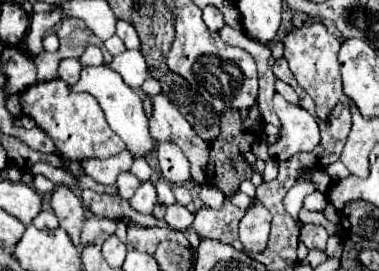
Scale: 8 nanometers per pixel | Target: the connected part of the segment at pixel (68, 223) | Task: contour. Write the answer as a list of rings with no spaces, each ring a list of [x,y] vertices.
[[[58,186],[52,194],[52,210],[60,220],[60,228],[68,232],[72,242],[80,248],[80,230],[84,224],[84,206],[82,200],[66,186]]]

